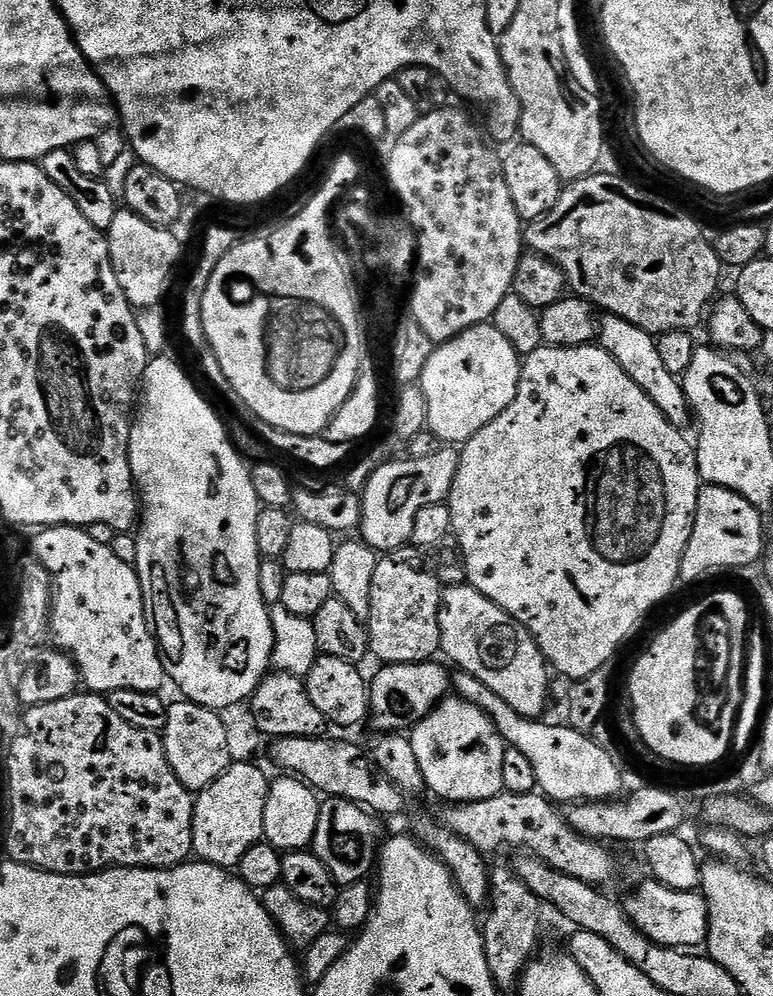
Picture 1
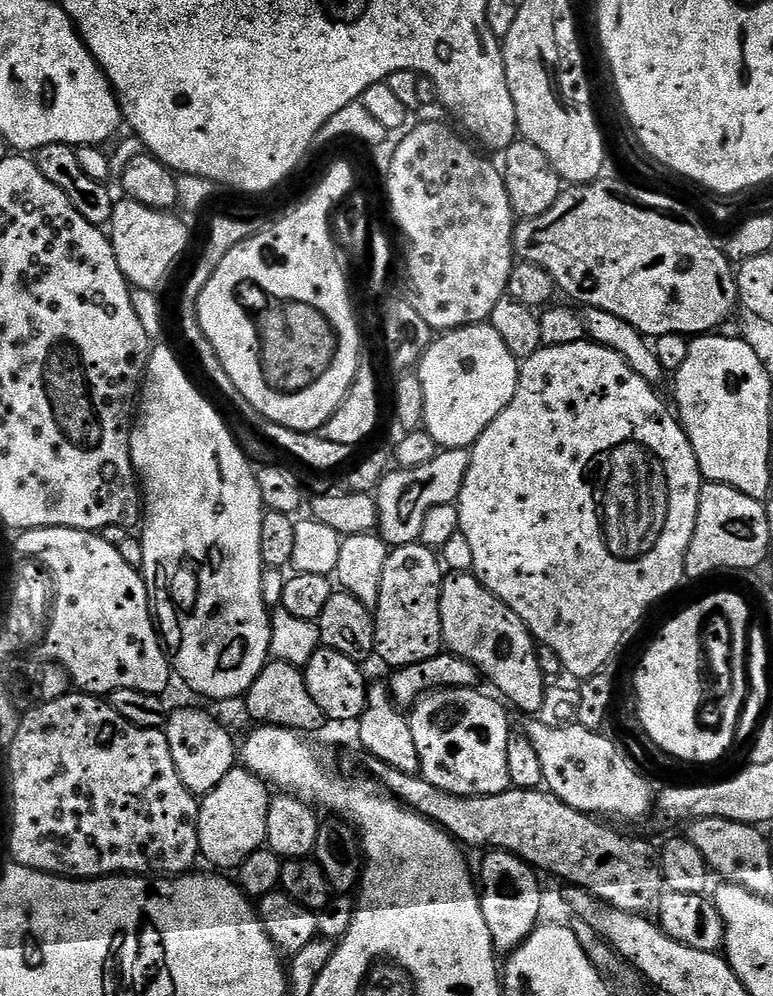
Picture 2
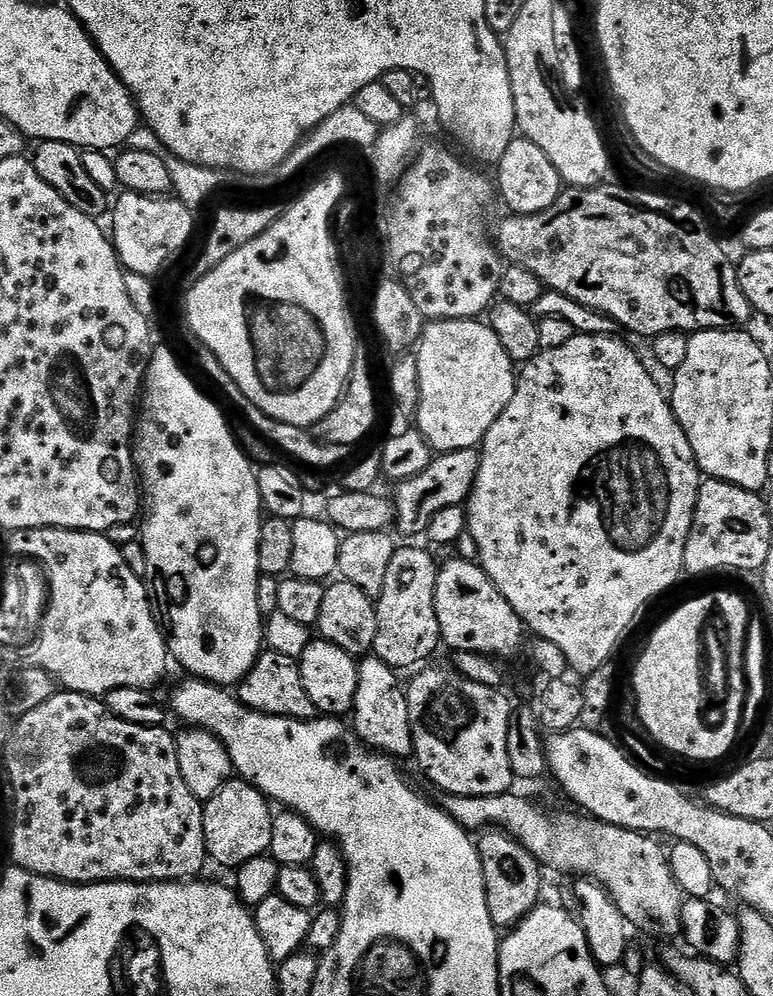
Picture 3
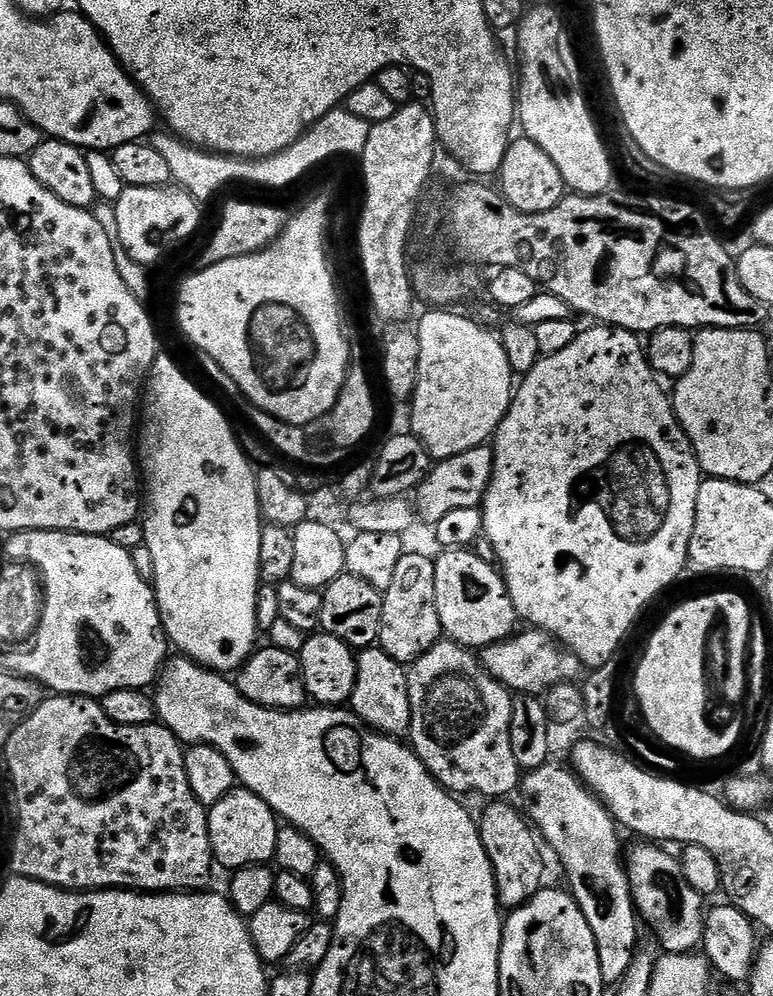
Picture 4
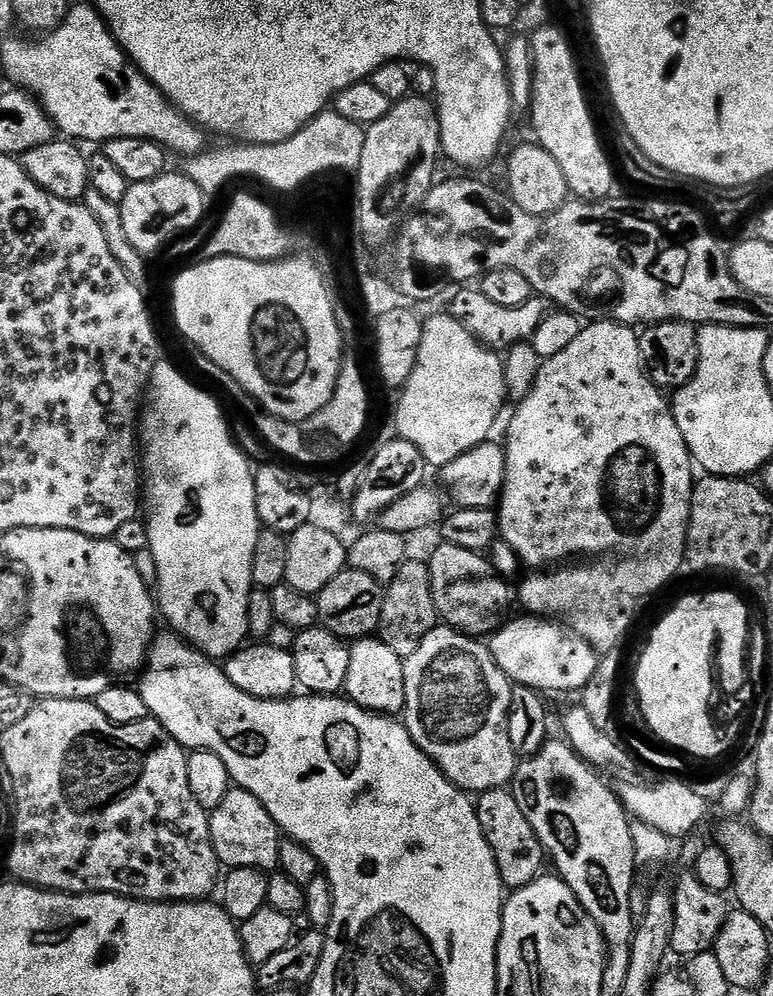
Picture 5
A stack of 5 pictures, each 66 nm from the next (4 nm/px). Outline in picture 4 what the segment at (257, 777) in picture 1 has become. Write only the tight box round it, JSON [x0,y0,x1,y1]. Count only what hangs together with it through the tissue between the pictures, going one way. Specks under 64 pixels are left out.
[208,786,281,870]

